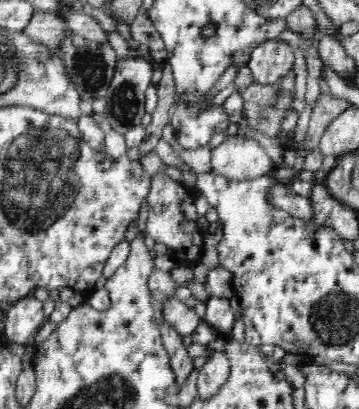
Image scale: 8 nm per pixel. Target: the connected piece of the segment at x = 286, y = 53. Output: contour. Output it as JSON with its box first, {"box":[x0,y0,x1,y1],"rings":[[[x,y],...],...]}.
{"box":[247,39,294,83],"rings":[[[278,39],[267,40],[254,47],[247,66],[254,83],[277,83],[292,67],[294,48]]]}

